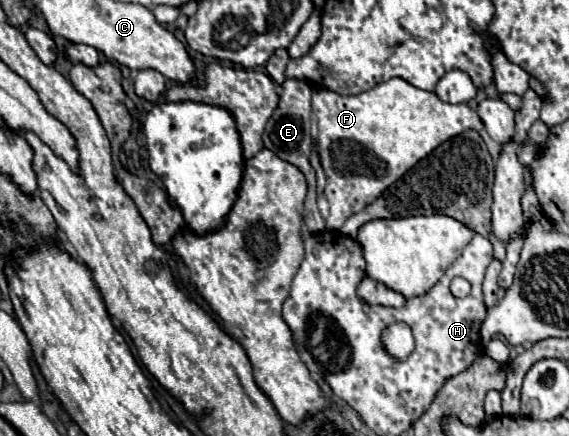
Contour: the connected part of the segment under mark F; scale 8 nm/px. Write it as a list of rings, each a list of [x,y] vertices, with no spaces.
[[[391,78],[351,98],[315,90],[313,112],[319,122],[317,144],[331,204],[327,230],[339,230],[351,214],[375,202],[385,188],[445,140],[465,130],[485,130],[479,114],[467,104],[445,104],[433,92],[419,90],[401,78]]]

